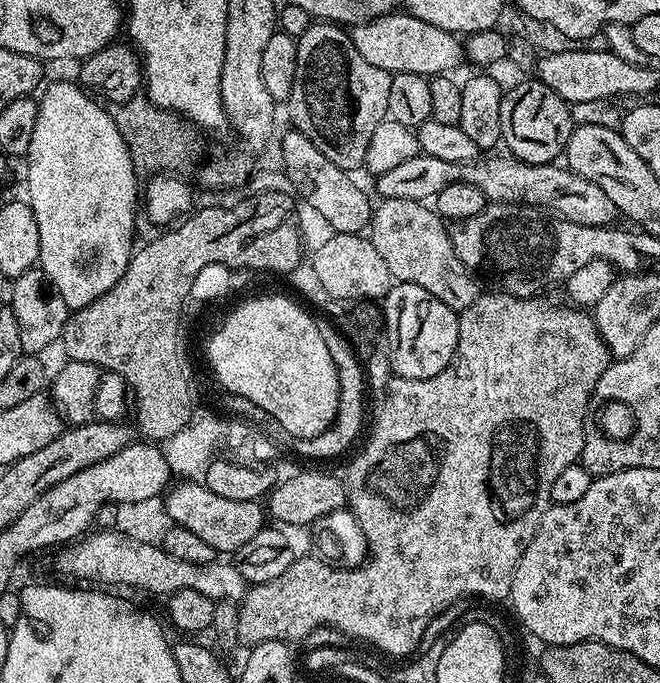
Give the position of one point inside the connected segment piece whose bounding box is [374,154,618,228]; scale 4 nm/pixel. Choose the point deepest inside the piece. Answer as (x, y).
(503, 179)

